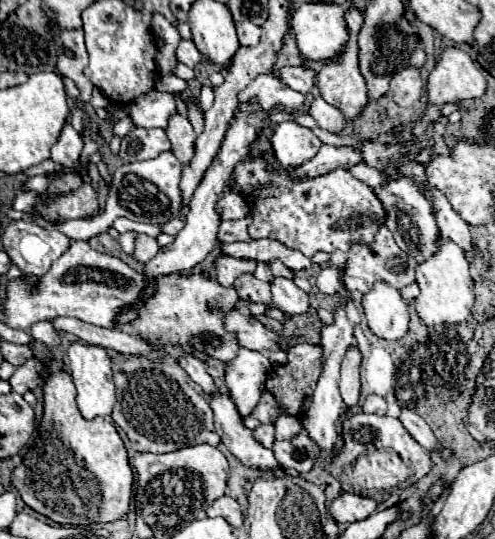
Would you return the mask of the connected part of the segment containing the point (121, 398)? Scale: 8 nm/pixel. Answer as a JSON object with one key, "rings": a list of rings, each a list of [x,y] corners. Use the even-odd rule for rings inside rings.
{"rings":[[[161,350],[161,360],[149,360],[147,356],[117,354],[111,360],[113,382],[117,388],[117,404],[113,408],[113,422],[123,428],[131,446],[137,452],[163,454],[185,446],[211,444],[221,440],[213,428],[213,412],[205,402],[205,396],[189,382],[189,376],[179,362]]]}

